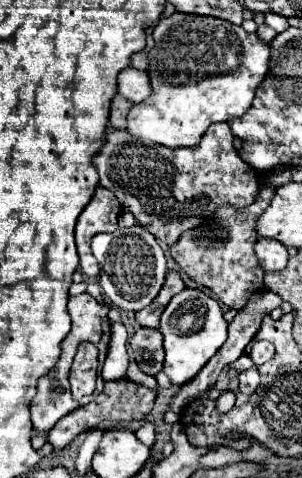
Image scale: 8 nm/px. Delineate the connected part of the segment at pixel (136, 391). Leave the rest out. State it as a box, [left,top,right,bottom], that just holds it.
[47,380,157,456]

